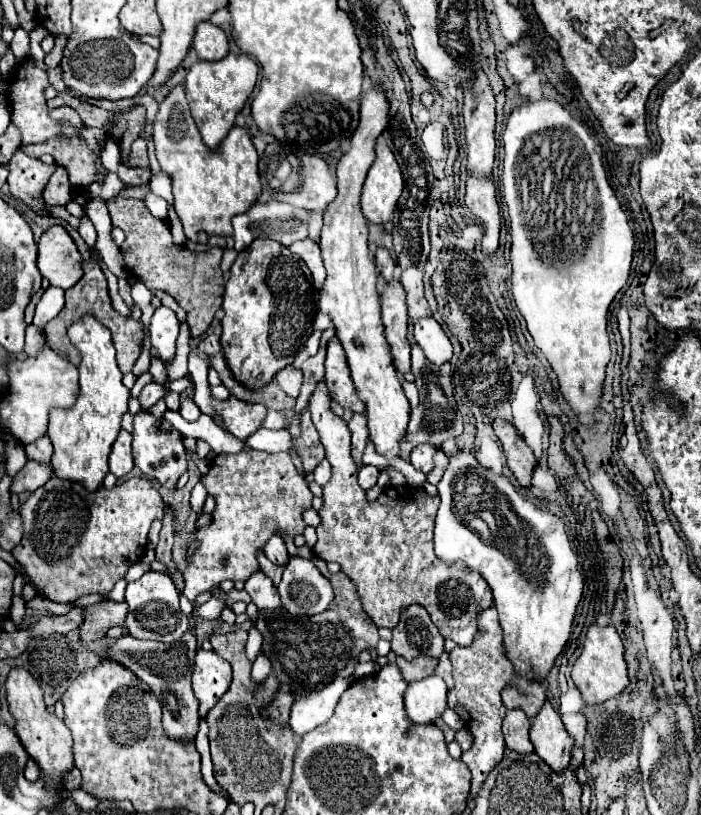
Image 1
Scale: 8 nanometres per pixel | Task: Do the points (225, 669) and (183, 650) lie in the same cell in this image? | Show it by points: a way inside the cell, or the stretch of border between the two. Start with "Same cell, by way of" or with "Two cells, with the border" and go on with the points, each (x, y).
Two cells, with the border (198, 650), (196, 651), (195, 665), (192, 669), (192, 687), (196, 699), (199, 701), (198, 713), (200, 719)

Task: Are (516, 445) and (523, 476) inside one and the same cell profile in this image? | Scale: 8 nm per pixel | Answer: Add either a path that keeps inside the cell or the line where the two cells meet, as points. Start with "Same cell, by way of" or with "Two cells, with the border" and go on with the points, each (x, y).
Same cell, by way of (513, 461)

